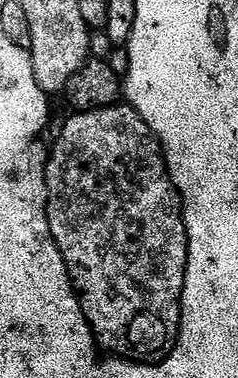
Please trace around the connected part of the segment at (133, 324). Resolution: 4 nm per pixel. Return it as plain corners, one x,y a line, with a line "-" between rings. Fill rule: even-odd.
125,102
112,104
109,108
92,108
89,112
78,111
62,126
57,141
48,149
45,181
49,191
49,229
53,241
57,243
59,254
63,254
63,262
69,271
69,281
77,292
87,322
93,327
94,337
100,343
107,341
108,351
118,352
127,358
153,362
164,357
173,349
181,329
181,291
185,285
189,239
185,229
185,213
181,211
181,194
173,185
169,167
165,164
165,155
161,152
161,144
147,122
143,122
136,110

